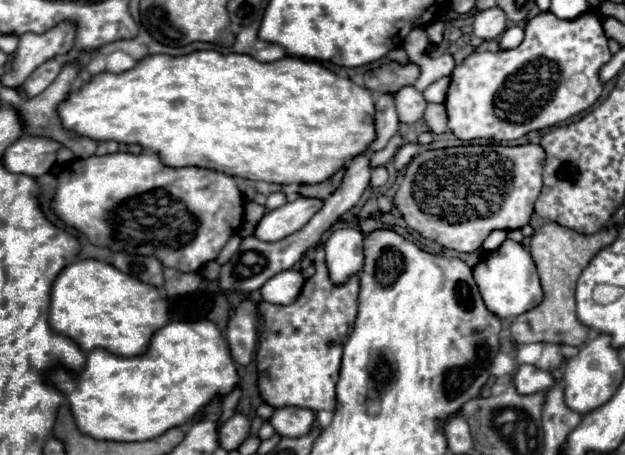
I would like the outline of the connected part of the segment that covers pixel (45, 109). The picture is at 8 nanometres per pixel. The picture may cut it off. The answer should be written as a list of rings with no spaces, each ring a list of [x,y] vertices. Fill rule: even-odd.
[[[76,62],[64,64],[64,68],[62,68],[62,72],[58,74],[58,78],[56,78],[56,80],[54,80],[40,96],[30,98],[30,100],[26,100],[24,104],[18,104],[18,106],[16,106],[16,112],[18,112],[20,122],[22,122],[22,126],[24,126],[24,128],[22,128],[22,134],[30,134],[30,136],[36,136],[36,134],[38,134],[38,136],[46,136],[46,138],[56,140],[56,142],[60,142],[62,146],[70,148],[70,150],[74,152],[76,158],[88,158],[88,156],[94,156],[94,154],[96,154],[96,146],[90,146],[90,140],[88,140],[88,138],[76,136],[74,132],[60,128],[60,118],[58,118],[58,114],[56,114],[56,106],[68,96],[70,86],[72,86],[72,80],[76,78],[78,70],[80,70],[80,66],[78,66]]]

